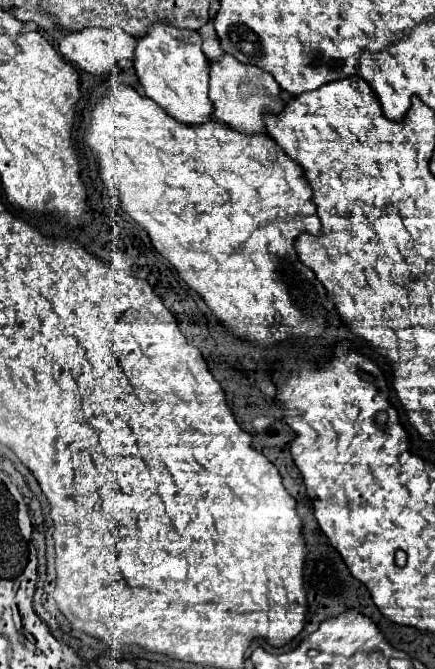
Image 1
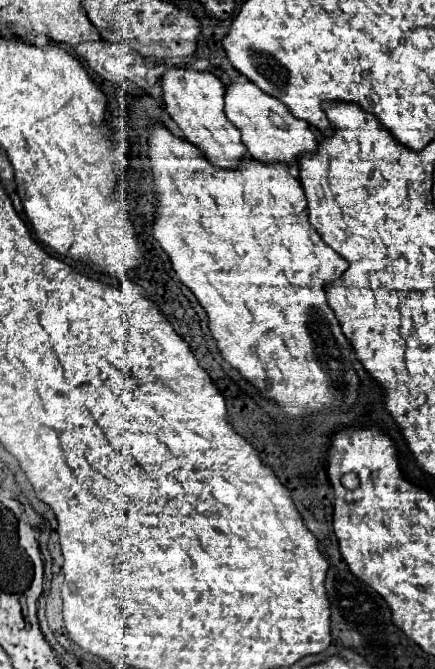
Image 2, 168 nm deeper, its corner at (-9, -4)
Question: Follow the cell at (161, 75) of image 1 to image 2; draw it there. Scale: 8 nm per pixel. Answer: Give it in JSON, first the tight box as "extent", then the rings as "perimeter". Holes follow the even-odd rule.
{"extent":[160,66,246,168],"perimeter":[[[178,66],[166,70],[160,84],[166,112],[184,132],[186,140],[200,146],[202,152],[208,152],[208,160],[220,168],[236,168],[240,160],[246,158],[246,148],[240,140],[238,128],[232,126],[224,116],[224,84],[220,78],[216,78],[212,72],[198,72],[186,66]]]}

